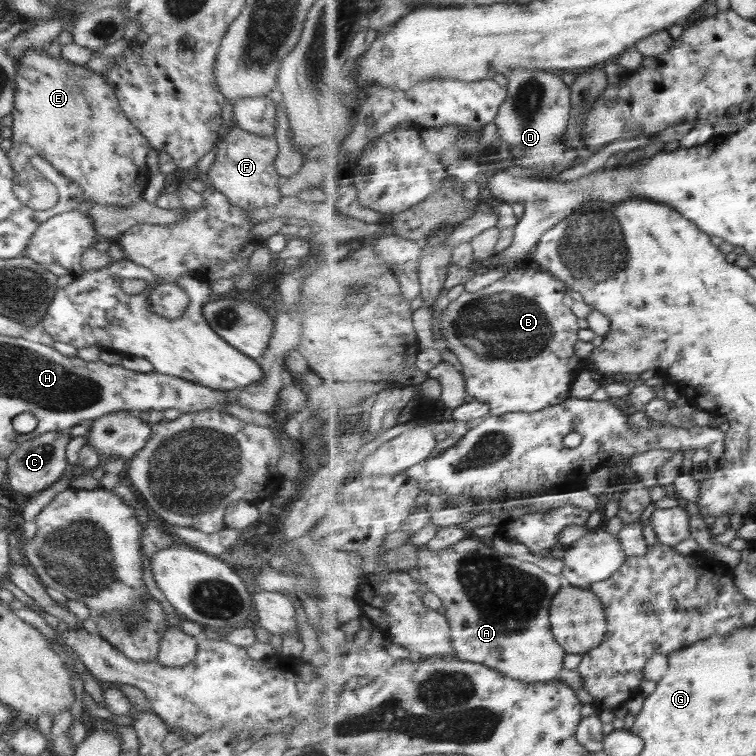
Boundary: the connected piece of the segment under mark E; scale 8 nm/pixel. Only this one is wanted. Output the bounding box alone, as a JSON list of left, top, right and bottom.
[8,56,150,207]

